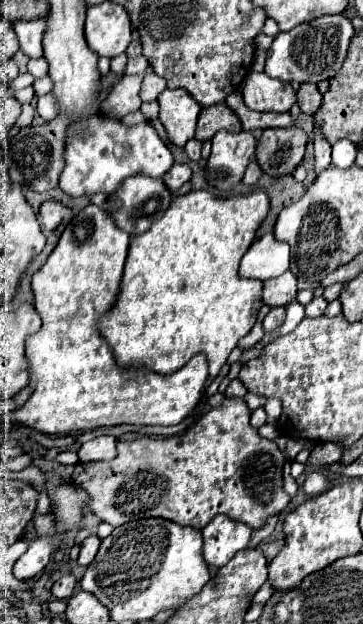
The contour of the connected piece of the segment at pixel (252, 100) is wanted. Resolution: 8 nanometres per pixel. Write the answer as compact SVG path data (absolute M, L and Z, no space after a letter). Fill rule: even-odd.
M250 72L242 96L248 108L256 112L288 112L296 102L296 92L288 82L274 80L264 72Z

